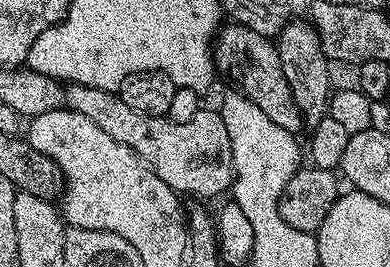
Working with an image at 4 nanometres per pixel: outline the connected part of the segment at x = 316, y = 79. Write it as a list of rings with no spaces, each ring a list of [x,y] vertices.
[[[302,17],[292,18],[284,25],[276,36],[276,46],[280,53],[280,69],[284,73],[284,81],[288,81],[288,89],[292,89],[292,101],[296,101],[296,109],[301,113],[305,126],[313,129],[328,115],[332,94],[332,63],[322,51],[320,39],[313,25]]]

